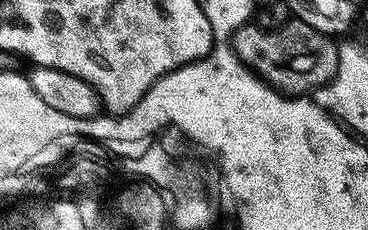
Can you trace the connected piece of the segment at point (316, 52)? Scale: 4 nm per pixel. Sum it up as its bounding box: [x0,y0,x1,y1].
[230,18,340,98]

